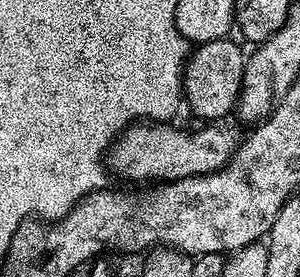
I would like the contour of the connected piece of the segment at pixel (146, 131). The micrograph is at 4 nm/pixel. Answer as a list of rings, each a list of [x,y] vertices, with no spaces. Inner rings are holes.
[[[134,122],[129,128],[119,132],[110,145],[104,160],[109,171],[126,180],[158,180],[154,182],[173,182],[188,176],[206,176],[209,172],[218,172],[234,157],[240,143],[240,135],[234,128],[218,128],[222,126],[205,126],[191,132],[185,127],[173,128],[170,122]]]

